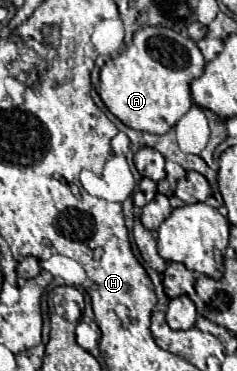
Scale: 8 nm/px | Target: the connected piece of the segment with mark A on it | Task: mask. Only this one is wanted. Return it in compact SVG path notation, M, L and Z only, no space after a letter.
M144 27L134 33L134 41L126 51L112 57L100 69L98 95L124 125L162 135L192 107L190 83L202 75L204 63L198 45L190 37L166 27Z

